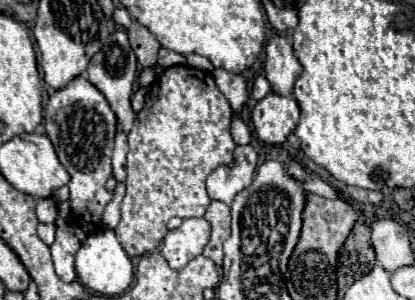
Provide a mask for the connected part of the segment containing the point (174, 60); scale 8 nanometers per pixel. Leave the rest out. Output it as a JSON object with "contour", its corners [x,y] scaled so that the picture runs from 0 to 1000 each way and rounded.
{"contour":[[[388,160],[381,177],[381,217],[393,227],[405,227],[419,217],[451,217],[448,193],[419,170],[400,167]]]}

